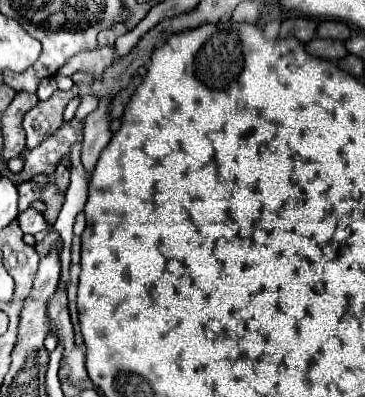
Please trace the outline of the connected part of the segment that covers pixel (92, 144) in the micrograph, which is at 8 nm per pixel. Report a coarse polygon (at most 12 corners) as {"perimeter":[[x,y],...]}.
{"perimeter":[[111,98],[85,118],[81,162],[91,178],[101,150],[109,144],[105,110]]}

